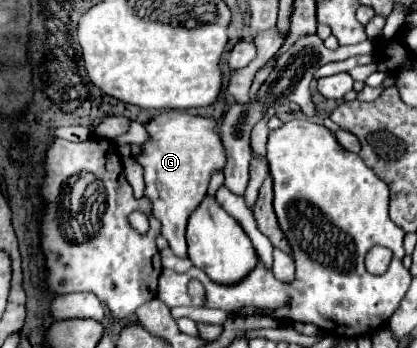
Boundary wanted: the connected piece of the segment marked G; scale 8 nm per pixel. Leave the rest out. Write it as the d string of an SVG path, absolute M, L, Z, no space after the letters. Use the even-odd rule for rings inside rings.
M177 110L161 112L143 124L149 140L141 144L141 152L135 156L135 160L141 164L145 174L145 198L151 202L151 214L161 222L161 232L171 250L181 258L187 256L187 220L205 198L213 172L223 170L227 162L217 124L219 118L191 116Z

